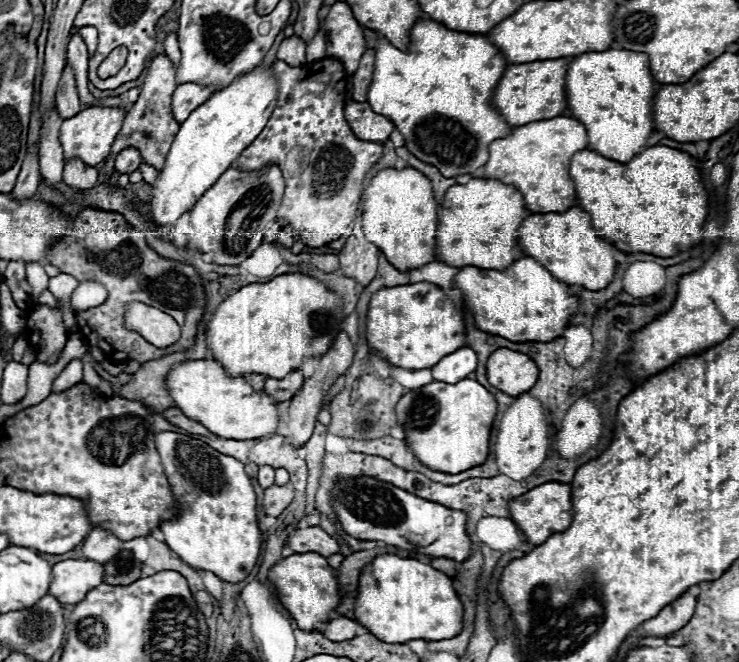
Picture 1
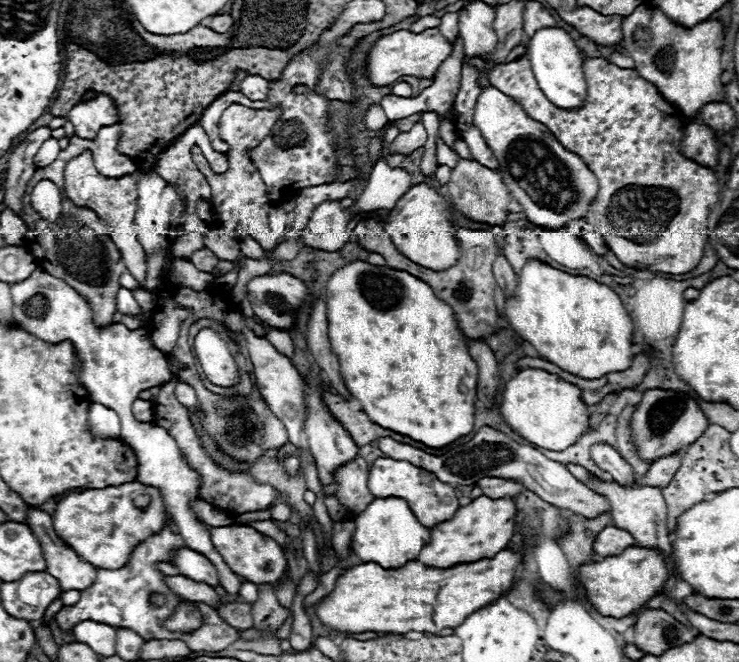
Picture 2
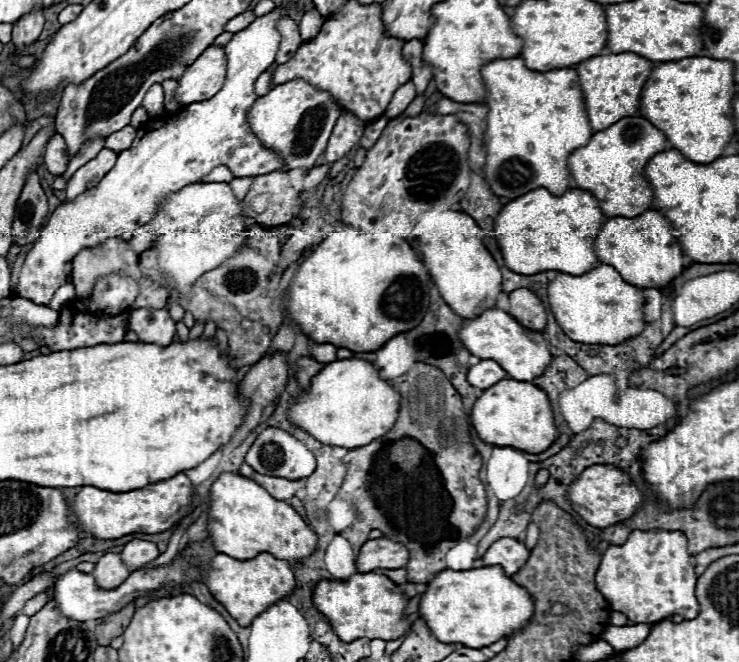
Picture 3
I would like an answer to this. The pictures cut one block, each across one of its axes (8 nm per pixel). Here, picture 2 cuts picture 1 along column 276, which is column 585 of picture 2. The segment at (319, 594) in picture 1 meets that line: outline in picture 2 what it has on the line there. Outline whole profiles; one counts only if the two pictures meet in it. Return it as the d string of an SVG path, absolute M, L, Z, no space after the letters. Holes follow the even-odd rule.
M628 546L618 556L606 556L600 562L582 564L576 572L576 580L586 592L590 604L602 614L612 618L624 618L634 610L646 606L646 602L660 592L668 580L668 570L662 560L660 550L648 550L638 546Z

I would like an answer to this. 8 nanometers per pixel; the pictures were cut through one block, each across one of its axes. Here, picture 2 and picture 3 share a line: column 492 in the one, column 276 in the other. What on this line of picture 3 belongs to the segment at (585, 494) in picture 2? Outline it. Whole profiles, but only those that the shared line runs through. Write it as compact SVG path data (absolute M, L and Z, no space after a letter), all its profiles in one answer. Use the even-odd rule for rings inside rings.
M266 428L250 446L246 464L260 474L276 478L308 478L316 468L316 458L288 432Z

